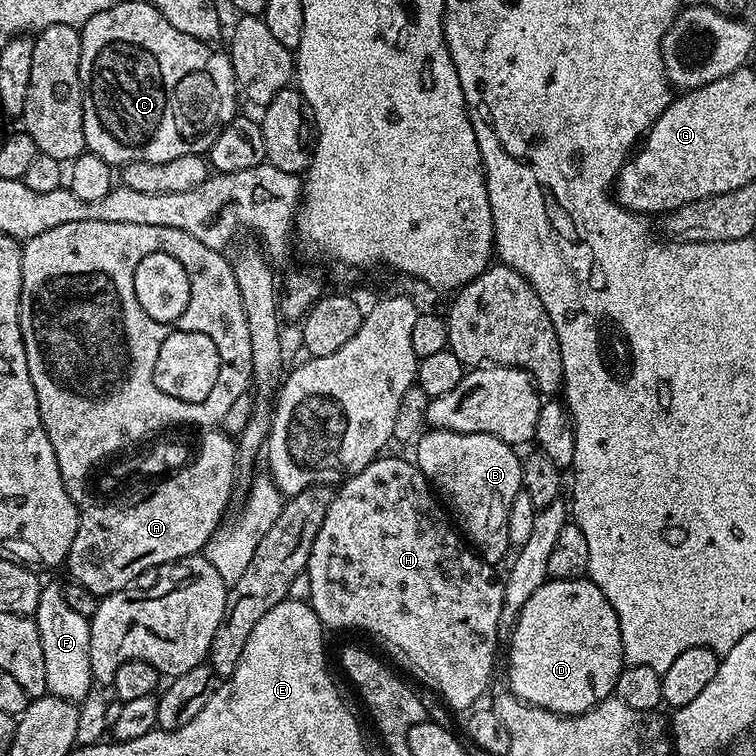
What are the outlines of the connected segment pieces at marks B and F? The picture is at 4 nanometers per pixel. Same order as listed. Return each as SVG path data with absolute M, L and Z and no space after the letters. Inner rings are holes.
M441 428L428 430L415 441L416 456L414 463L420 473L427 478L429 485L438 493L439 499L446 505L455 527L462 533L463 539L481 556L486 563L499 565L504 556L510 552L508 542L508 519L510 506L514 498L522 490L521 457L516 457L517 449L513 445L502 442L490 434L462 434L447 432Z
M48 583L41 587L34 619L42 638L42 658L46 658L48 692L63 700L85 700L94 688L90 666L90 621L69 606L63 587Z

